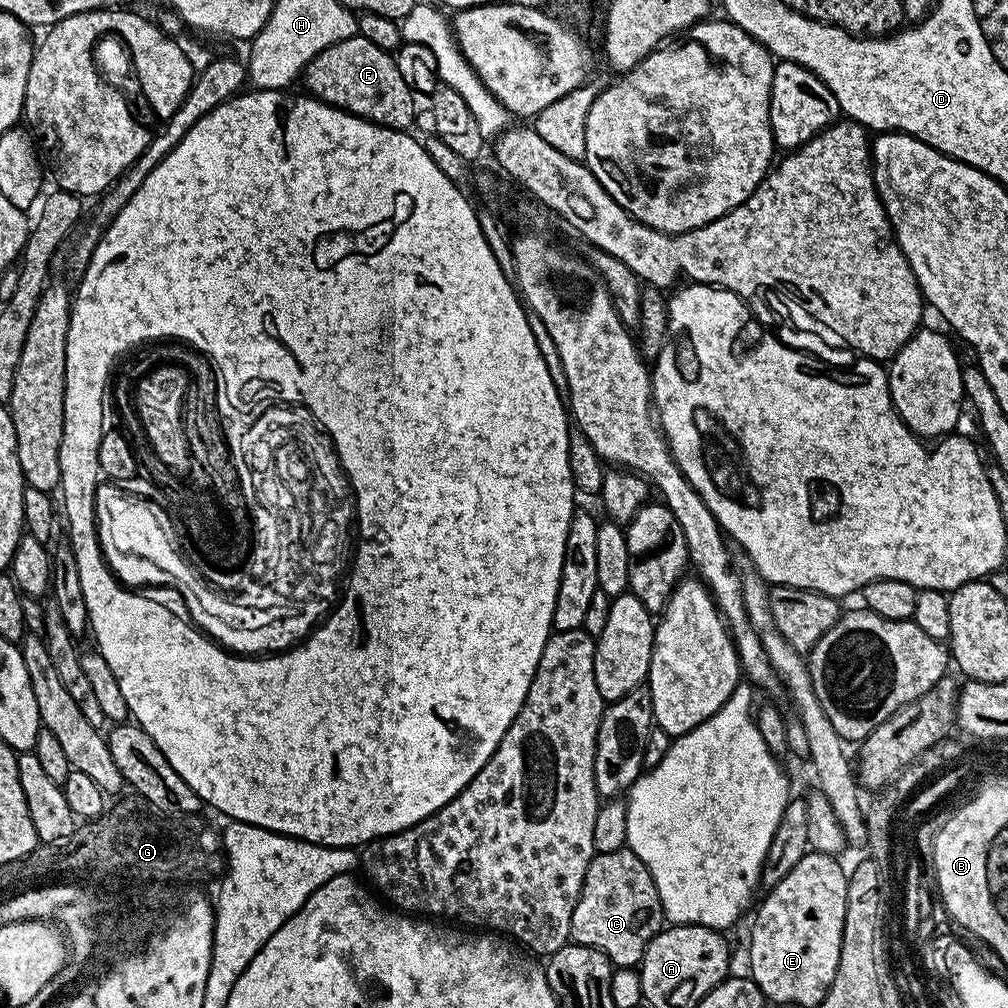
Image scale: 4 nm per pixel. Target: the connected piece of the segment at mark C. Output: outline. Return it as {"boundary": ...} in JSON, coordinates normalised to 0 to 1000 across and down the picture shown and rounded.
{"boundary":[[[620,839],[608,845],[591,845],[569,899],[566,932],[592,940],[611,960],[630,961],[639,948],[641,938],[660,917],[659,900],[653,891],[649,871],[627,842]]]}

